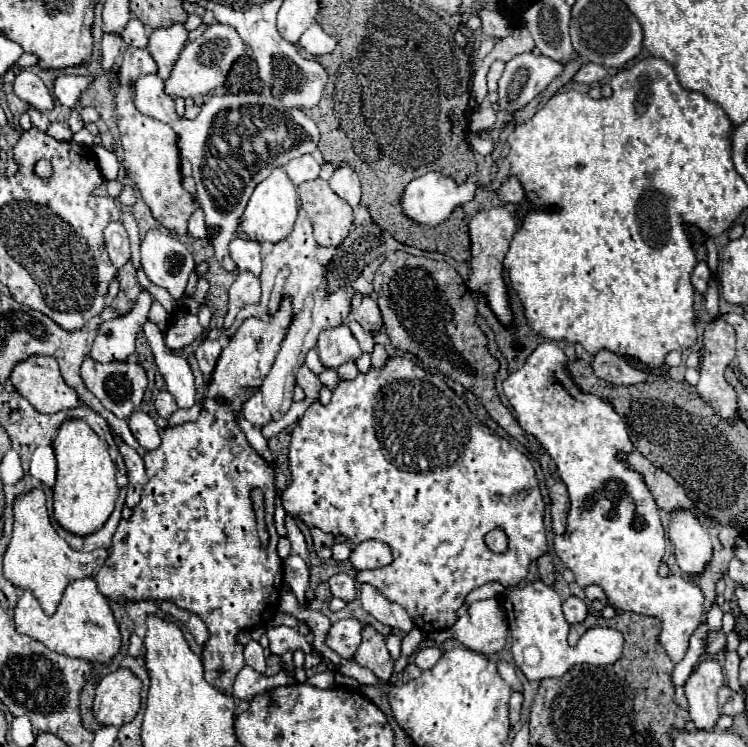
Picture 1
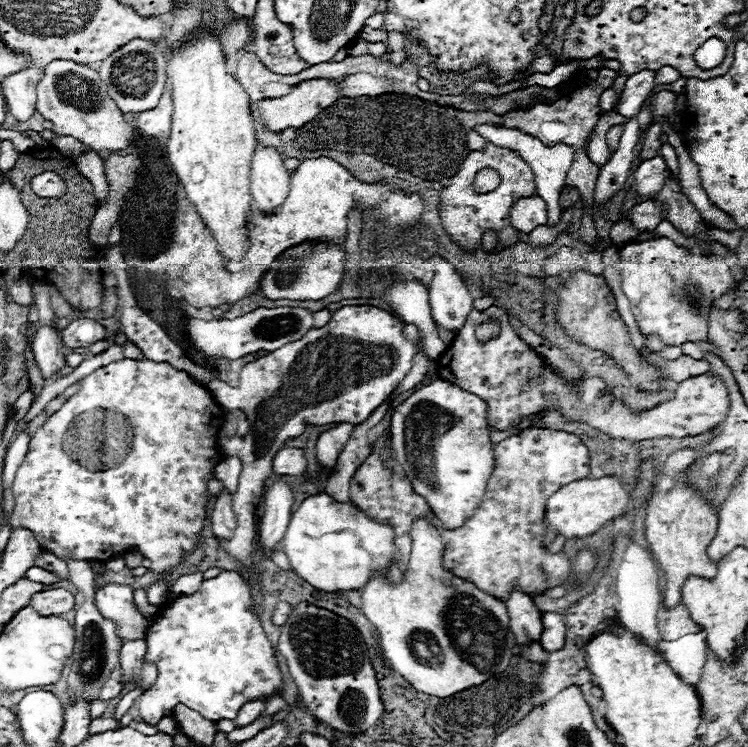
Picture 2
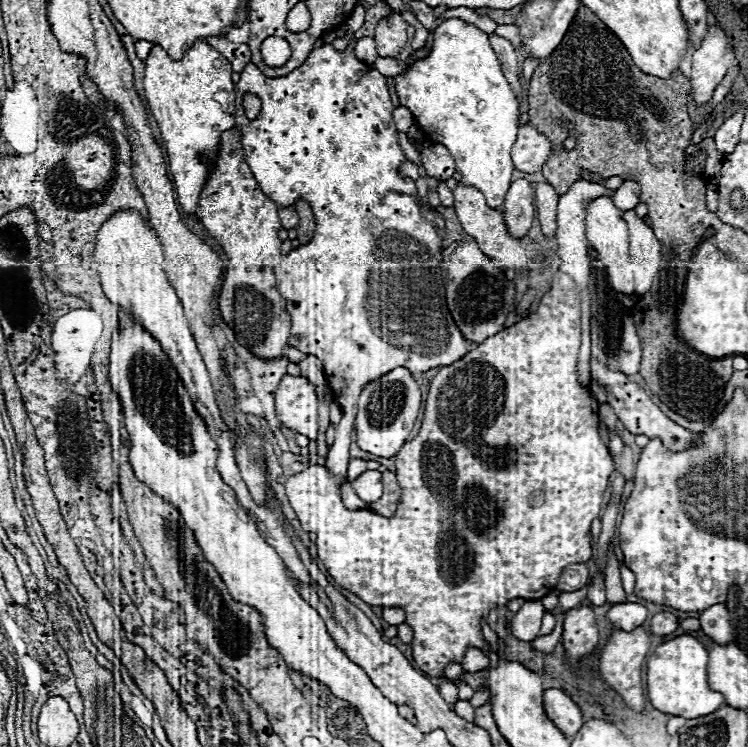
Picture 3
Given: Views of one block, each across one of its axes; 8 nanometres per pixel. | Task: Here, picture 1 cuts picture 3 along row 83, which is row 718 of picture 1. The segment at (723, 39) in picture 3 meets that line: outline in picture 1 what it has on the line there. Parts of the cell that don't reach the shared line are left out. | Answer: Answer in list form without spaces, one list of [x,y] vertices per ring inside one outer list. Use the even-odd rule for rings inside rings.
[[[706,658],[694,670],[690,680],[684,684],[688,698],[688,712],[698,730],[712,730],[718,724],[720,710],[716,692],[722,686],[722,668],[716,658]]]

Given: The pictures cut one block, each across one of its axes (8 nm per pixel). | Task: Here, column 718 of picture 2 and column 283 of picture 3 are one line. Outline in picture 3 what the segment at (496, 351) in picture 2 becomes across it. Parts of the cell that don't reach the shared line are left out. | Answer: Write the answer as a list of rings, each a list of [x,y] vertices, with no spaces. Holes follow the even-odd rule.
[[[284,376],[276,390],[276,414],[294,432],[318,438],[318,400],[316,388],[302,376]]]

